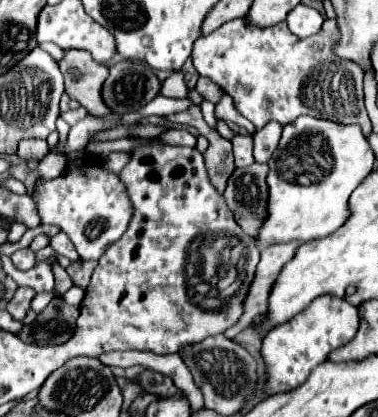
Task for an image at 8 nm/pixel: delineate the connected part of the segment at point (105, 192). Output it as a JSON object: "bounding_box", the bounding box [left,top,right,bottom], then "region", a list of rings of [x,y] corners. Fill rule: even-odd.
{"bounding_box":[31,161,131,259],"region":[[[87,161],[79,169],[67,169],[63,175],[39,181],[31,195],[43,225],[57,225],[73,241],[81,259],[99,259],[115,243],[131,221],[131,201],[117,173],[107,171],[99,161]]]}

